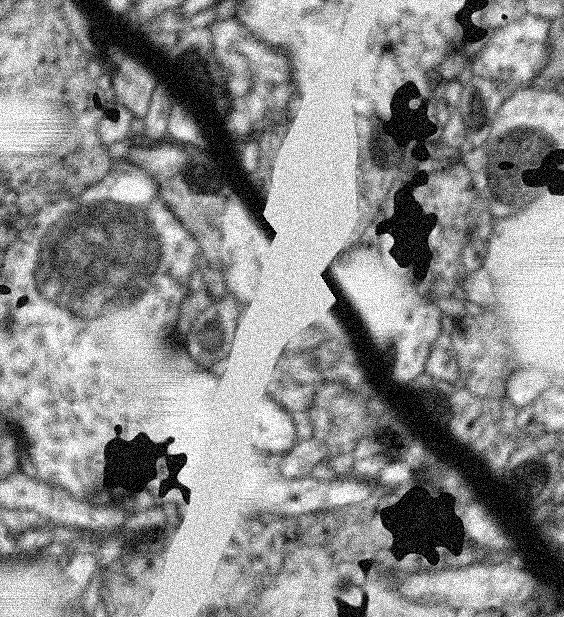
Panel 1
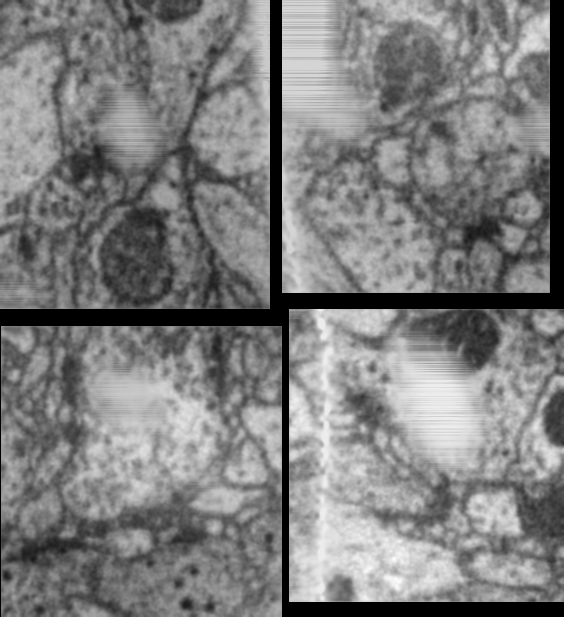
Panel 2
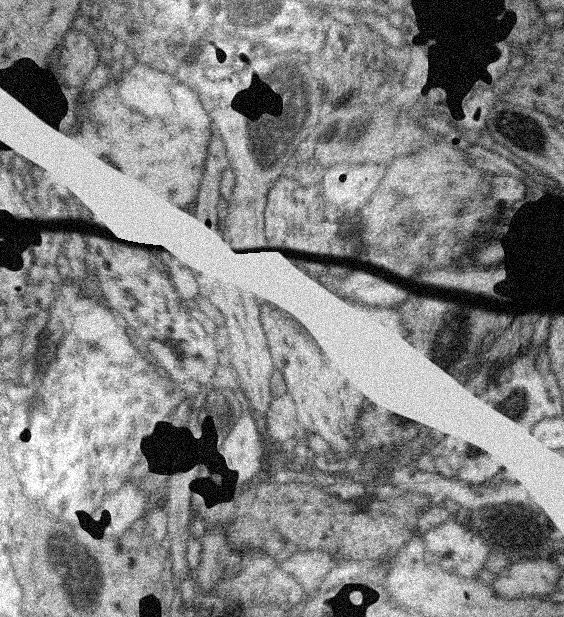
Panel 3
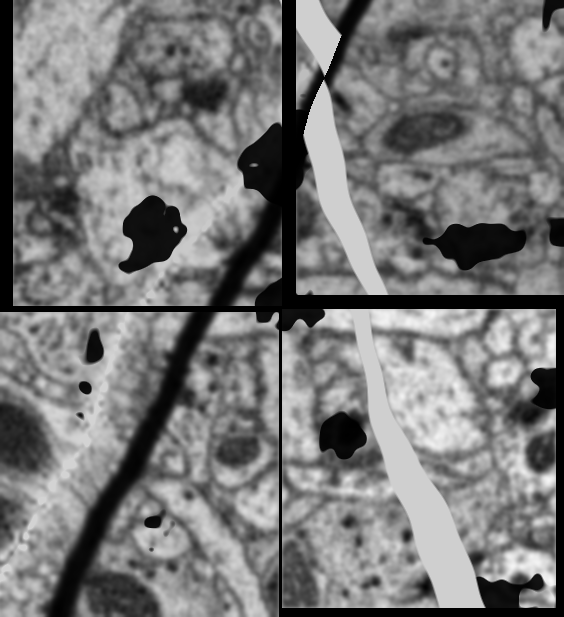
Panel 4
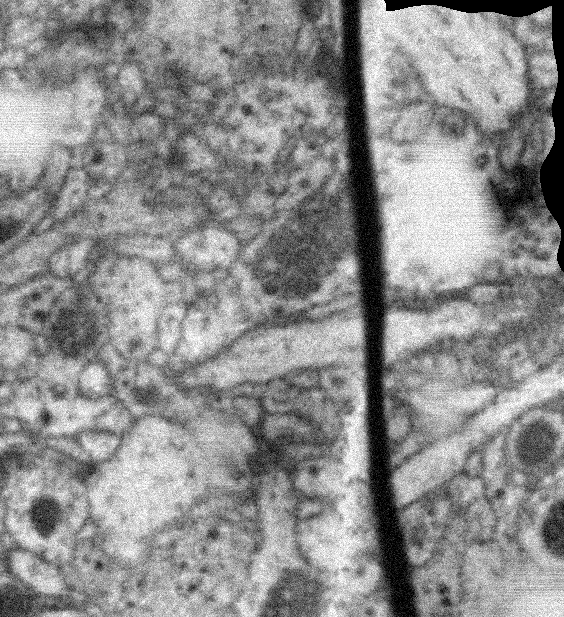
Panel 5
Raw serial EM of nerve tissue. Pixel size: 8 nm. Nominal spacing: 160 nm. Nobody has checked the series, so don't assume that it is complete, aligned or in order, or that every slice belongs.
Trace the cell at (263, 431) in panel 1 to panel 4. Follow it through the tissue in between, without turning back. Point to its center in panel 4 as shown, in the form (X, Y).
(264, 507)

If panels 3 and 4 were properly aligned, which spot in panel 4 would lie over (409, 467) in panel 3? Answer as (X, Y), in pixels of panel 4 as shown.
(478, 468)

